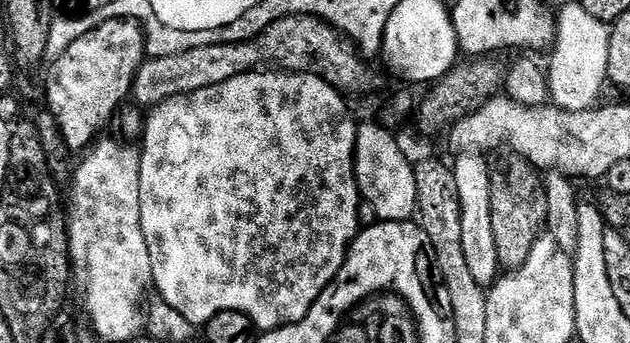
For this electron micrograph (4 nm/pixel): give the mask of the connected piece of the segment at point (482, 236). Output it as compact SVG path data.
M461 154L453 164L455 186L458 187L460 204L460 247L475 280L481 287L489 288L499 276L500 264L495 245L495 232L491 219L491 178L490 161L481 154Z

